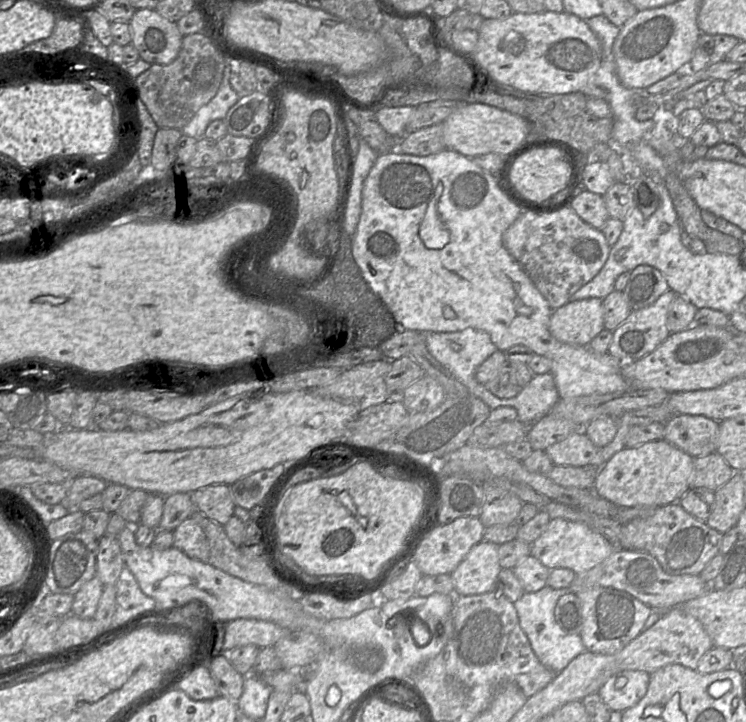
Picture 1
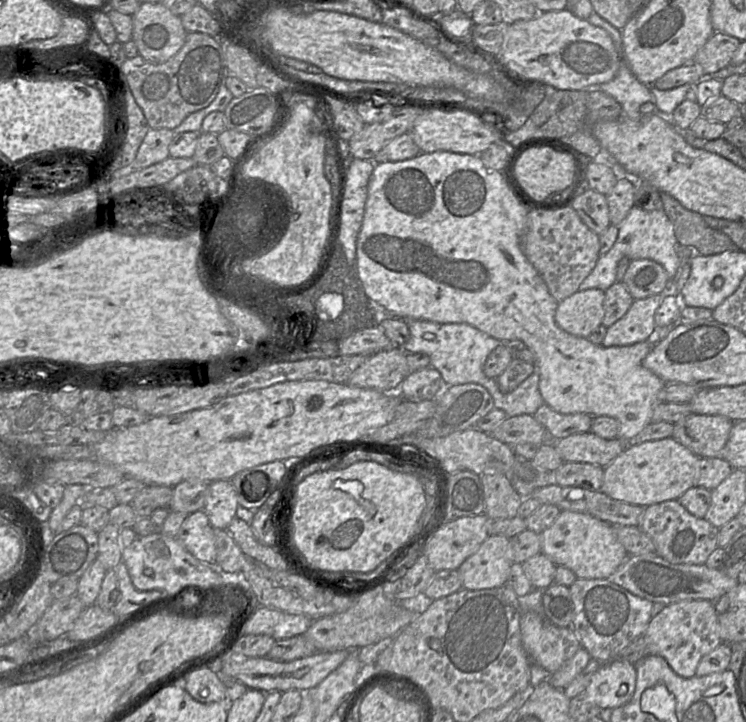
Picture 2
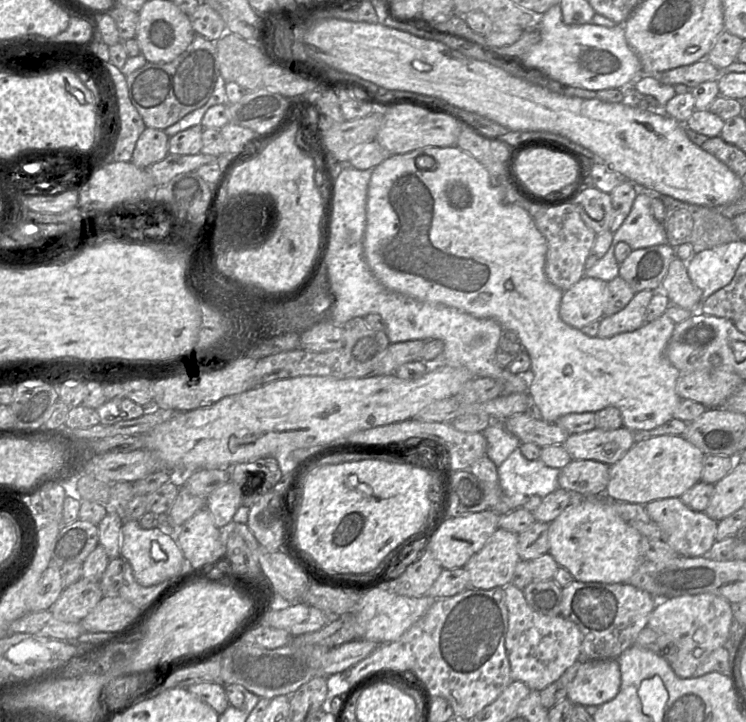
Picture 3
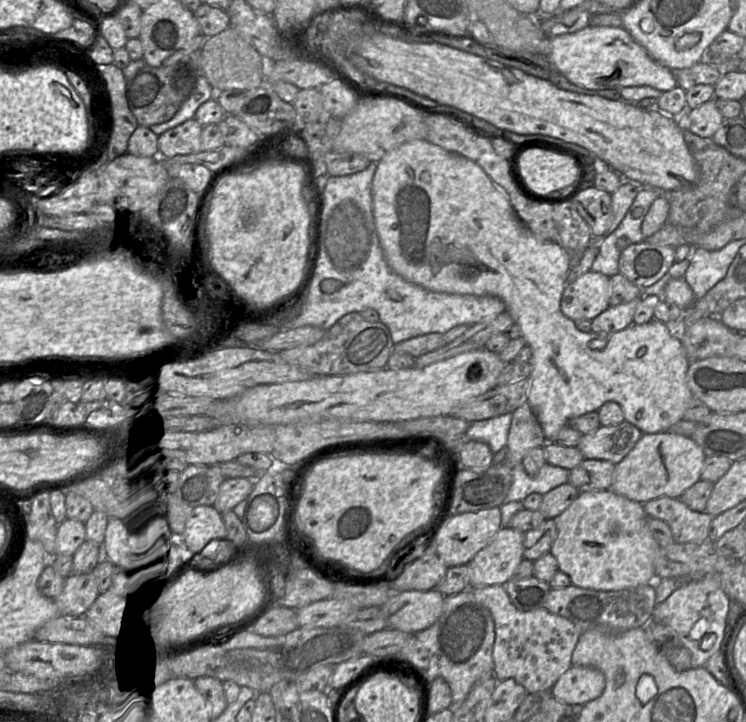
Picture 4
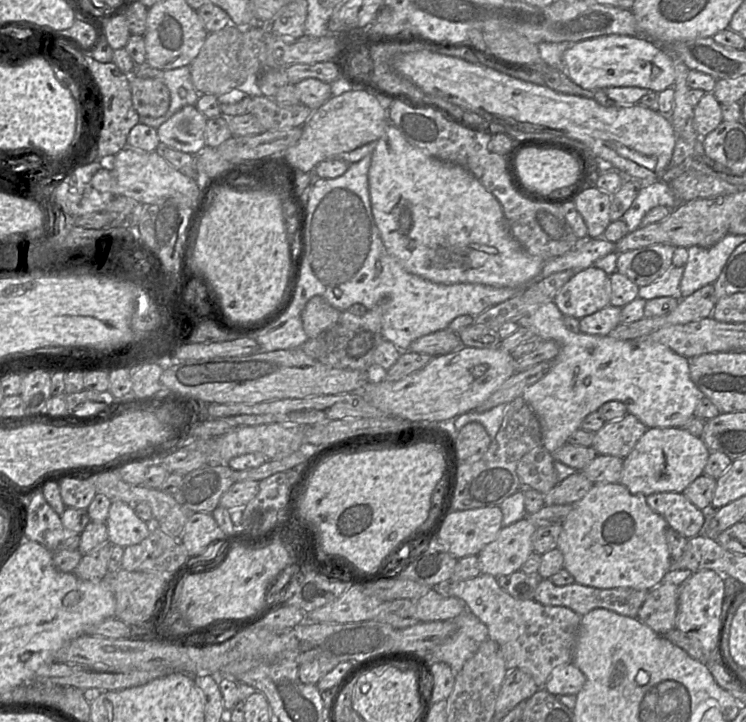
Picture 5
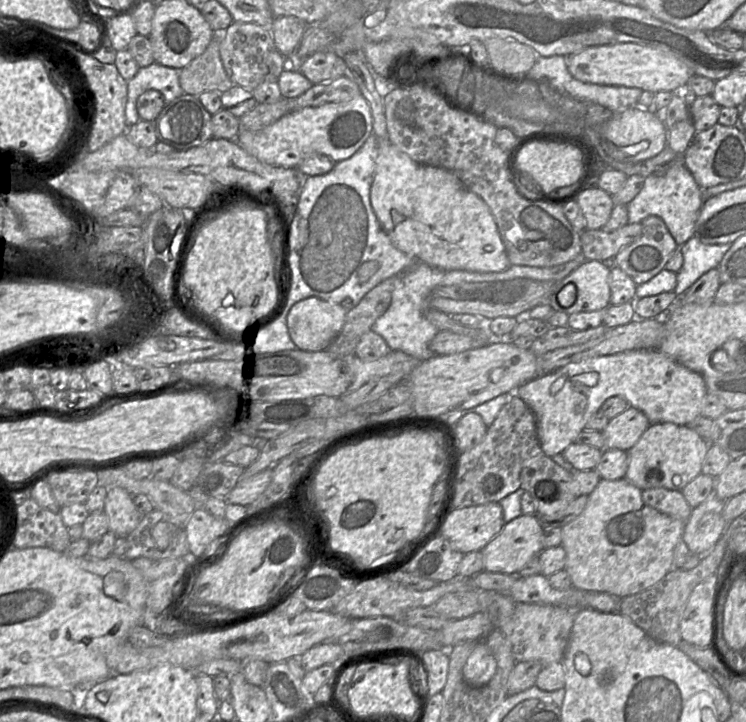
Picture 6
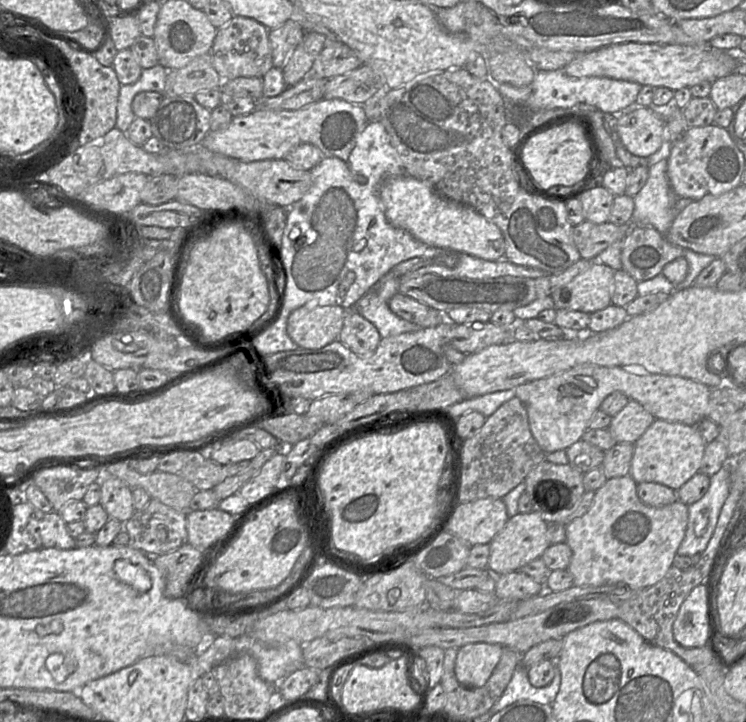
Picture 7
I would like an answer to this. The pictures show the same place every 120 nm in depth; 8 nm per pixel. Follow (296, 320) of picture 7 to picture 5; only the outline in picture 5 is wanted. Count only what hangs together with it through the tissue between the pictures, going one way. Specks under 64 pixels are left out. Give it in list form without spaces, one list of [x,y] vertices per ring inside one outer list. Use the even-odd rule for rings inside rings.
[[[321,296],[312,297],[302,311],[303,329],[308,339],[316,338],[334,326],[340,315],[341,312]]]

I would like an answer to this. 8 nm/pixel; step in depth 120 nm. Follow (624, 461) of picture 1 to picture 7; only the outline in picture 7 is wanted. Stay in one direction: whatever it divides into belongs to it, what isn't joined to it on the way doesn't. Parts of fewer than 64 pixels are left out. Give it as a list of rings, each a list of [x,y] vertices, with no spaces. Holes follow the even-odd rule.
[[[655,419],[634,444],[630,476],[636,483],[660,483],[677,491],[696,473],[704,455],[706,442],[696,426]]]

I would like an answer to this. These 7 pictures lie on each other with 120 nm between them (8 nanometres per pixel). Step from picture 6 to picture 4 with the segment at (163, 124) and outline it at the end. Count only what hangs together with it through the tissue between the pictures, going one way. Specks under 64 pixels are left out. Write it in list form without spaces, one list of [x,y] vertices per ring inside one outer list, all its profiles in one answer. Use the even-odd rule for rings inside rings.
[[[192,118],[165,131],[158,137],[159,157],[167,159],[201,152],[202,129],[203,126]]]

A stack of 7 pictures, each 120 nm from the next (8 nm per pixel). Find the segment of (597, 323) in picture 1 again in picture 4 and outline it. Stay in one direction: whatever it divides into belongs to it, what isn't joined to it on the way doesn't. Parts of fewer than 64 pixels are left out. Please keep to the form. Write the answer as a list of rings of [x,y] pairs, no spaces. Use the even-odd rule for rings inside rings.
[[[590,270],[566,284],[560,306],[562,313],[573,321],[592,320],[610,306],[609,300],[609,277]]]

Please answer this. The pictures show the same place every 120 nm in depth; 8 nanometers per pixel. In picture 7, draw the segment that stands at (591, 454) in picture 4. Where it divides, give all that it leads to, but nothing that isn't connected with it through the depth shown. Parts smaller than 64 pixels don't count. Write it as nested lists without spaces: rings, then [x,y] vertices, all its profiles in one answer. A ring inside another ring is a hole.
[[[630,400],[617,415],[612,417],[607,429],[617,443],[635,444],[655,419],[640,403]]]

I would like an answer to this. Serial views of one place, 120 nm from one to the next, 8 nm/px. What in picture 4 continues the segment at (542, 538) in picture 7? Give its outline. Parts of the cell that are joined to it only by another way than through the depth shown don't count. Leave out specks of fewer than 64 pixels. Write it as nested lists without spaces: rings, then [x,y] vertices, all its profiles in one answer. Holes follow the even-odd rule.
[[[501,527],[486,547],[481,549],[468,564],[471,569],[471,588],[502,585],[509,581],[524,559],[522,531],[512,527]]]

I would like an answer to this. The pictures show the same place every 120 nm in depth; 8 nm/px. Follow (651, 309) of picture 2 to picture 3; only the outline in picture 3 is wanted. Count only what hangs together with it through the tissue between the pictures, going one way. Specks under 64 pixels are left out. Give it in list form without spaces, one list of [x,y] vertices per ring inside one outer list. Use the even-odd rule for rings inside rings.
[[[643,290],[635,293],[628,305],[619,312],[603,317],[599,321],[598,336],[609,338],[614,335],[632,332],[642,327],[645,321],[646,308],[654,291]]]

